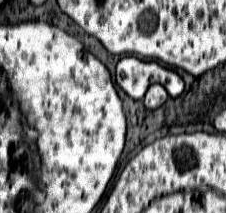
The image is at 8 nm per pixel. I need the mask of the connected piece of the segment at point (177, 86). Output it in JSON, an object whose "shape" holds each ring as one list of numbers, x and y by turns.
{"shape":[[122,57,116,65,116,83,130,95,132,99,142,99,146,89,152,83,160,83,166,87,170,97,178,97,184,91,182,77,156,61,142,61,138,57]]}

